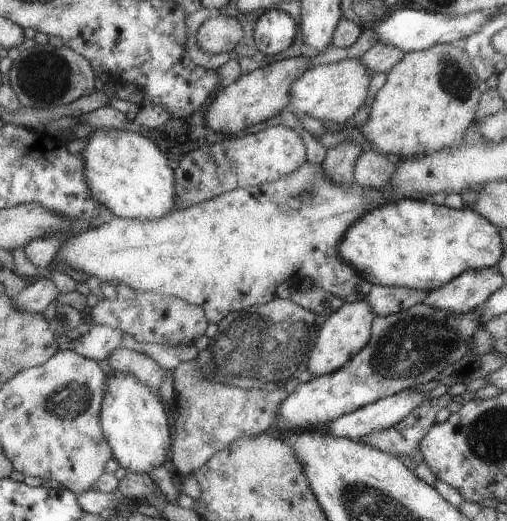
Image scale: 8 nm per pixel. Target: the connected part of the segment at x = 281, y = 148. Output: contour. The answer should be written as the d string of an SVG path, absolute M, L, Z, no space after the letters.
M282 125L266 127L243 137L218 137L212 145L186 153L178 167L174 165L174 208L186 209L212 199L225 191L272 183L293 174L304 163L304 143L292 128Z

